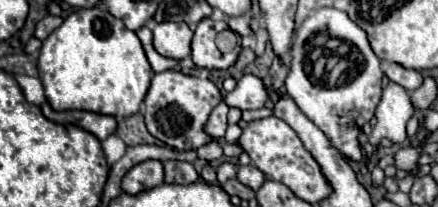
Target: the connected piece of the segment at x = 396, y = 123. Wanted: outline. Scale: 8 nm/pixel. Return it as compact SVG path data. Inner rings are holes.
M390 82L384 88L382 100L375 110L375 117L378 122L370 134L372 145L378 148L382 138L391 137L391 130L396 131L396 144L402 144L408 138L406 126L412 114L414 114L414 106L410 102L408 92L402 86Z

